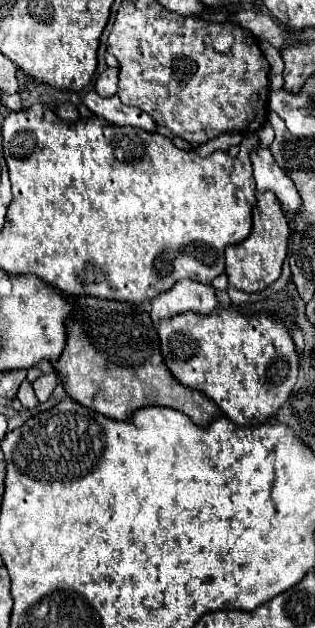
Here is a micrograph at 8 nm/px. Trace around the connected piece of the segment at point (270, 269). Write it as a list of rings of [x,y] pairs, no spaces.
[[[258,192],[258,206],[252,212],[252,232],[246,240],[240,244],[232,244],[226,248],[226,274],[230,286],[244,290],[244,292],[260,292],[268,288],[272,282],[276,282],[282,274],[282,264],[288,254],[288,236],[290,226],[286,212],[282,212],[282,206],[278,204],[278,198],[274,198],[272,192]]]

